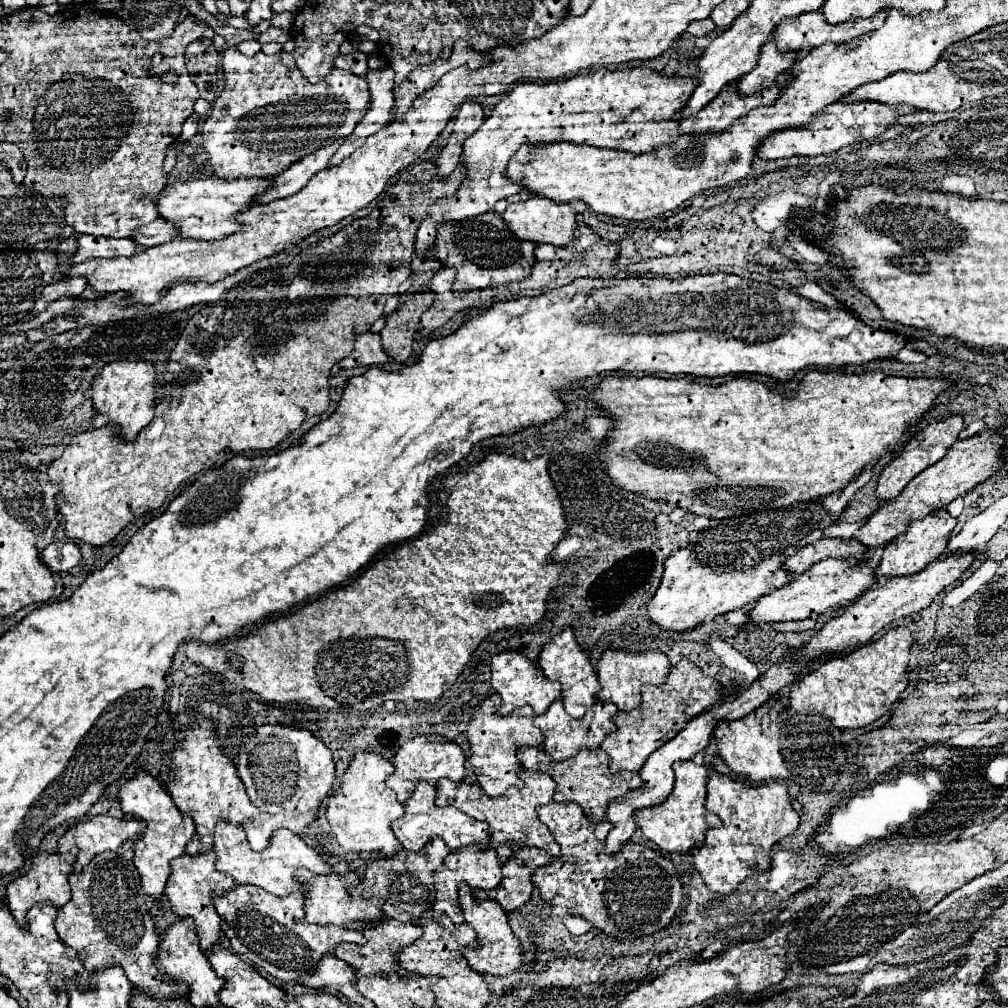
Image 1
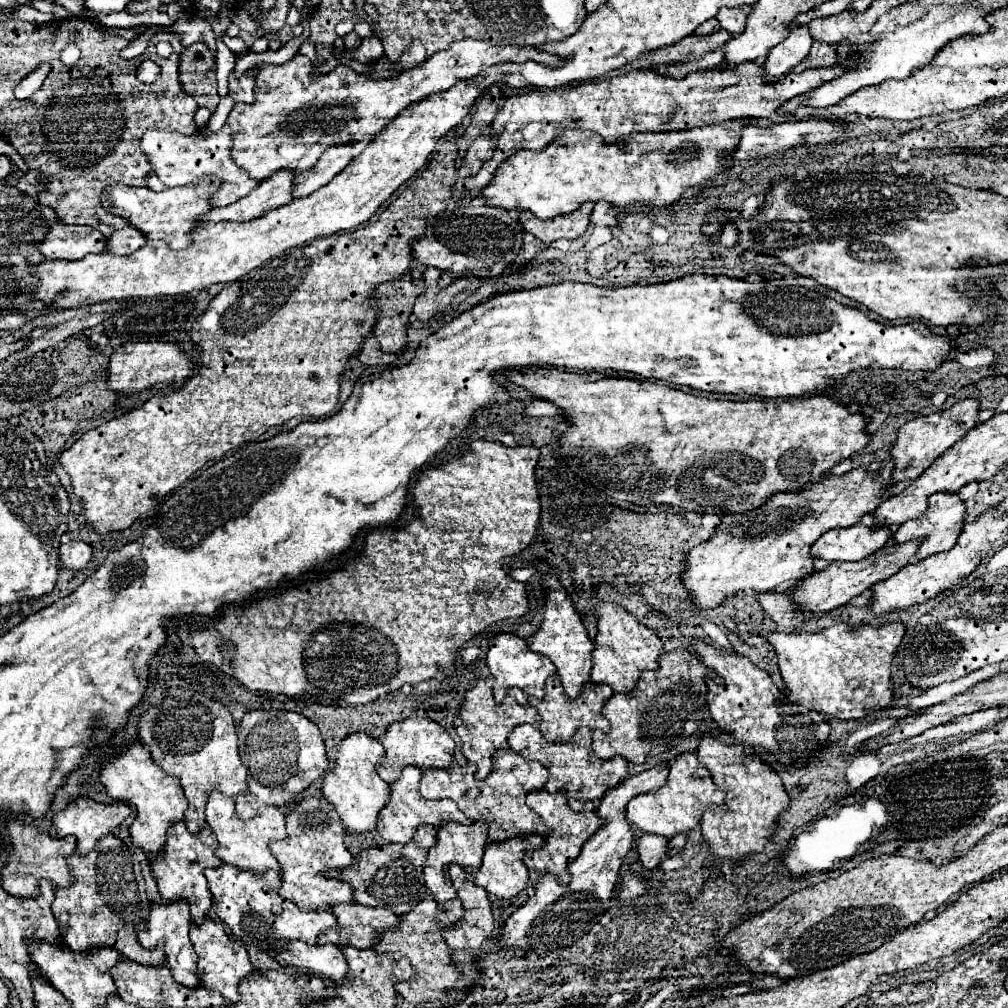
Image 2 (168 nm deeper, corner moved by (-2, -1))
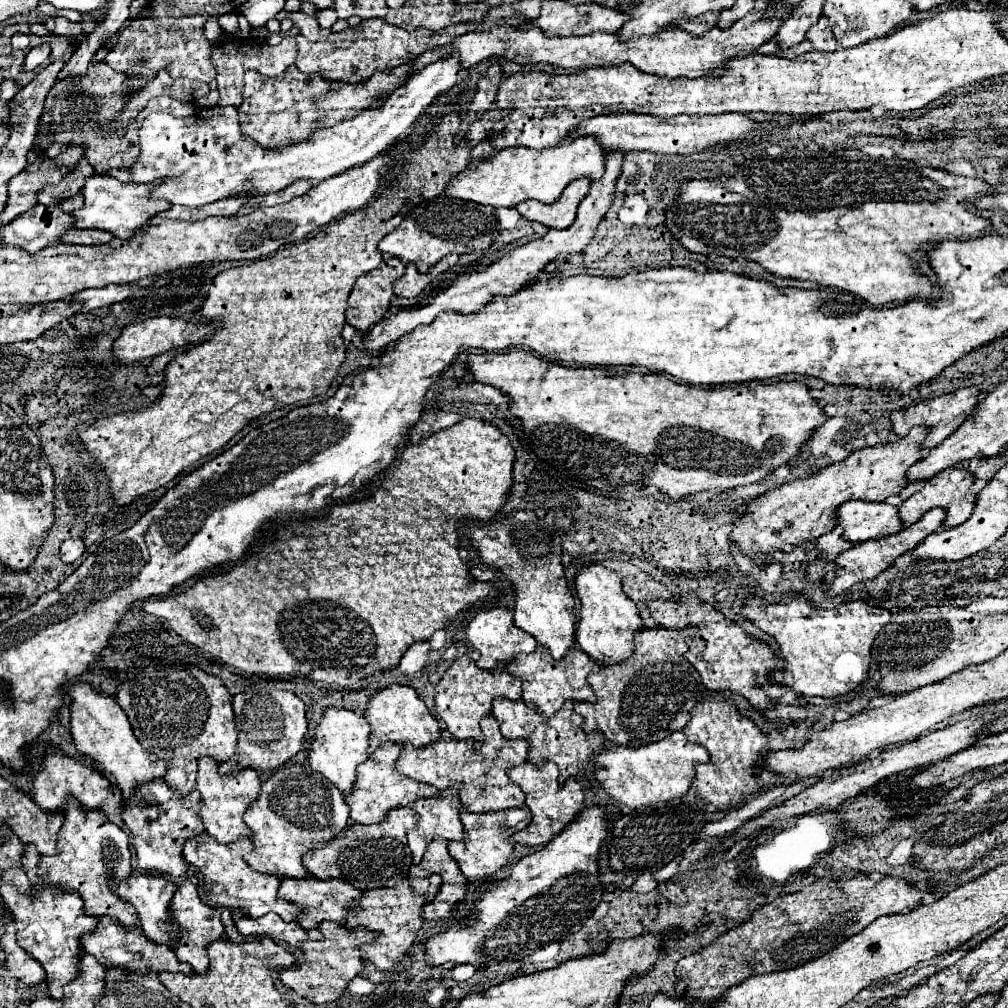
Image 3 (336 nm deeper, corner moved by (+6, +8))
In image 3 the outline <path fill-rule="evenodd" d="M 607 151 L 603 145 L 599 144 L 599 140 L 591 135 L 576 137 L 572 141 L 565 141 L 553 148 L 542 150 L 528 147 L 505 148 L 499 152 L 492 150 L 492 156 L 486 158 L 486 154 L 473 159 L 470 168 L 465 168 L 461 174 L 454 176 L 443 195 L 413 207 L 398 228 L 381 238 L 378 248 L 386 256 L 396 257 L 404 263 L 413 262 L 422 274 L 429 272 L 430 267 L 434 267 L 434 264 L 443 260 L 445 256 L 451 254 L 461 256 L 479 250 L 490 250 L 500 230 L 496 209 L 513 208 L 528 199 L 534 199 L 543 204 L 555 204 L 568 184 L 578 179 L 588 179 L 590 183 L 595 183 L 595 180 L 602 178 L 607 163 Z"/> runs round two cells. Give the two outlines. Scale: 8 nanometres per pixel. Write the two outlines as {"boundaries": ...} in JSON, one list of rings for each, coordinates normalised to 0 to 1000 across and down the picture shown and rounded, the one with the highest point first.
{"boundaries":[[[[586,134],[571,136],[567,140],[538,149],[524,146],[501,147],[495,151],[488,149],[488,155],[482,157],[482,153],[469,158],[466,167],[461,167],[457,173],[450,175],[440,192],[491,207],[509,206],[524,197],[539,202],[551,202],[563,183],[573,178],[583,178],[585,182],[590,182],[590,179],[597,177],[602,162],[602,150]]],[[[439,192],[410,205],[395,226],[378,236],[375,246],[383,254],[393,255],[401,261],[410,260],[417,271],[423,272],[441,254],[486,248],[495,228],[492,207],[488,204]]]]}

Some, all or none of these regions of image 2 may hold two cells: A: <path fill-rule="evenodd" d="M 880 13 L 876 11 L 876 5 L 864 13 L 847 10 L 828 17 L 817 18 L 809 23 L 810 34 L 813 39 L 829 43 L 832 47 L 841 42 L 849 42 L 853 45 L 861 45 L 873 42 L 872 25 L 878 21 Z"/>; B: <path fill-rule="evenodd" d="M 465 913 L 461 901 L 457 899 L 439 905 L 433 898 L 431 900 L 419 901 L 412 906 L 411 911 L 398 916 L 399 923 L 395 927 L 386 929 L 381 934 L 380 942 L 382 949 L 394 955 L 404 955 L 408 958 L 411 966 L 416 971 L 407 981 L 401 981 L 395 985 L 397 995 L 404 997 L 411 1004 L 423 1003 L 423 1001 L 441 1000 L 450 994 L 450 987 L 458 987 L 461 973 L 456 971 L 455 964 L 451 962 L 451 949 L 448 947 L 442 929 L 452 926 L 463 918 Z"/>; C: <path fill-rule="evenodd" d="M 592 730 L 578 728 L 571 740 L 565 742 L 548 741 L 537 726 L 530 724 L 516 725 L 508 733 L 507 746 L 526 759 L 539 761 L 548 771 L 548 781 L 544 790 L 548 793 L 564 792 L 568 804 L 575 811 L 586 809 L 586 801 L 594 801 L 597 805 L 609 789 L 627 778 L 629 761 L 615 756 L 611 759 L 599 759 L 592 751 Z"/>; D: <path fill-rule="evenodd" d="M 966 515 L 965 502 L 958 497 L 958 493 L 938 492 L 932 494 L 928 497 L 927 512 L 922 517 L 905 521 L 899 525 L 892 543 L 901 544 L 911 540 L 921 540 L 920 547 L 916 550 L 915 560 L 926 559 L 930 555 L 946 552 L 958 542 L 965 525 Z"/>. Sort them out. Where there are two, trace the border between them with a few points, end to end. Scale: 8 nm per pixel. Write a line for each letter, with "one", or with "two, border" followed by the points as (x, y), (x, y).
A: one
B: one
C: one
D: one

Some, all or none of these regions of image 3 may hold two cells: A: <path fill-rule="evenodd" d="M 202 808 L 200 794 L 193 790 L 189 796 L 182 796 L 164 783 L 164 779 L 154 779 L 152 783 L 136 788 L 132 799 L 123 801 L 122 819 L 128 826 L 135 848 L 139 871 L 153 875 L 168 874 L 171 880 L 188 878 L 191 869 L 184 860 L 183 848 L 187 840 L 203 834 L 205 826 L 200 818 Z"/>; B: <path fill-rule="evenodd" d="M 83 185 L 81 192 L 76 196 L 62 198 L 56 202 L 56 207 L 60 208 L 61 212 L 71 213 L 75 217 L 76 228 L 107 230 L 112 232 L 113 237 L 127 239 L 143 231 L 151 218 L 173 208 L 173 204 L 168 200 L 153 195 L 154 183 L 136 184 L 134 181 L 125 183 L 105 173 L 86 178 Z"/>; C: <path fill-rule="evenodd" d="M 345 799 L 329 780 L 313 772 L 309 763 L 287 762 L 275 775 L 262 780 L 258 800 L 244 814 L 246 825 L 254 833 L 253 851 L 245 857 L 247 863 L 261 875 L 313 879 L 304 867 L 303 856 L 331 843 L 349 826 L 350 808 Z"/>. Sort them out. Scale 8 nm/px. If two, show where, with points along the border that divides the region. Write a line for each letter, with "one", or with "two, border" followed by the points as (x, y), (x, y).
A: one
B: two, border (80, 192), (83, 197), (83, 205), (71, 213)
C: one

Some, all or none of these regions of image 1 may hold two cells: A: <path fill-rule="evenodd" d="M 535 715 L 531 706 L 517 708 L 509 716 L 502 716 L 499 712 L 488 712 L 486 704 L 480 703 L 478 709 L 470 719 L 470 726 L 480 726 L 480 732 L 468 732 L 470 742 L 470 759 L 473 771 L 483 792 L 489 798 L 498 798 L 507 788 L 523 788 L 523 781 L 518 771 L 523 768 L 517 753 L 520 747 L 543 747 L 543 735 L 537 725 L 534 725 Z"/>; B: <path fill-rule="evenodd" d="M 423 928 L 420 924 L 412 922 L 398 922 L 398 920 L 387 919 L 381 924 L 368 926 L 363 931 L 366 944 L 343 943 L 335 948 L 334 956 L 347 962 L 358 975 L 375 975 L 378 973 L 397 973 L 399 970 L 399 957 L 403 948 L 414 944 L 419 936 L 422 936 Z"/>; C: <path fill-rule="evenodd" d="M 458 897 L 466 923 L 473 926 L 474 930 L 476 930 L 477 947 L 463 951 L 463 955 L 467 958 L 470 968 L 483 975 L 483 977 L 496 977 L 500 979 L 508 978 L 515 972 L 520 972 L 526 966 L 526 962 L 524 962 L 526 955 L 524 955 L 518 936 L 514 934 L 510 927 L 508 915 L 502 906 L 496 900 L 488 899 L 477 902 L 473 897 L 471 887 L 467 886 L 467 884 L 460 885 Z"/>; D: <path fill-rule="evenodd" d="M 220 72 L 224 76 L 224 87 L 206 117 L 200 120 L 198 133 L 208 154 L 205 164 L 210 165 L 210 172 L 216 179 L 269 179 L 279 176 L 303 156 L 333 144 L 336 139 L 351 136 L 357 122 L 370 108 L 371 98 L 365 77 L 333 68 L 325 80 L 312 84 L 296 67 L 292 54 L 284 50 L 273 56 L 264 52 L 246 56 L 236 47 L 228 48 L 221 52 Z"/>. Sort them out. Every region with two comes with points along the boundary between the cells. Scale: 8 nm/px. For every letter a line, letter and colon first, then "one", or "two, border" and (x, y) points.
A: one
B: one
C: one
D: one

